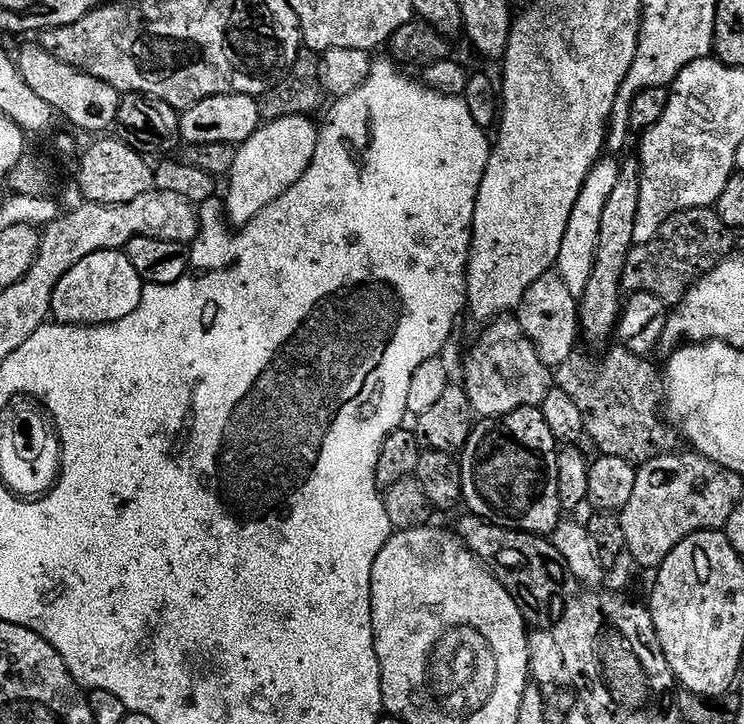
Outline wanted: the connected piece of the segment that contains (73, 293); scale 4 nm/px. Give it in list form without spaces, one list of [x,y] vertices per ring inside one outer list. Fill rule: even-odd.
[[[120,250],[95,252],[69,269],[53,290],[51,319],[58,324],[99,326],[126,318],[140,305],[146,284]]]

